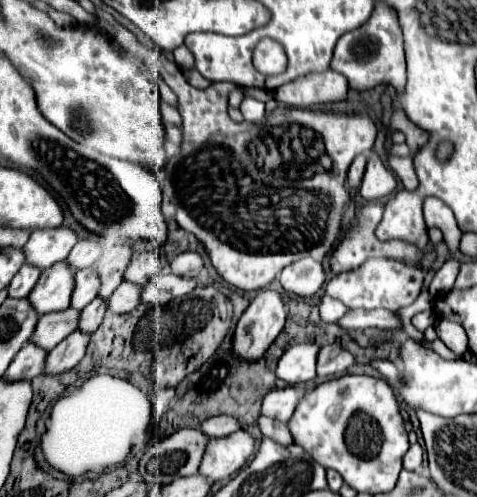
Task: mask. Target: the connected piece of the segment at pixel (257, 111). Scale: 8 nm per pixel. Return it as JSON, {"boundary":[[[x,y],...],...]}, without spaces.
{"boundary":[[[246,95],[244,101],[242,101],[242,105],[240,105],[240,111],[242,111],[242,115],[244,115],[246,121],[258,123],[264,117],[264,103],[258,101],[258,99],[254,99],[254,97],[248,97]]]}

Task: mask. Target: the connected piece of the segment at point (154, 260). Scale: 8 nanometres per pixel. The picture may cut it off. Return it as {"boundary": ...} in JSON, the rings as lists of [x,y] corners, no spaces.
{"boundary":[[[144,251],[130,261],[128,269],[124,271],[124,281],[142,287],[148,283],[152,275],[158,275],[166,265],[166,259],[162,259],[158,251]]]}

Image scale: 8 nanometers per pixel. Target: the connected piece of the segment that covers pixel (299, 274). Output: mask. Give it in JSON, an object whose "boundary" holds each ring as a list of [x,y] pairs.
{"boundary":[[[304,257],[284,267],[278,277],[286,293],[302,297],[302,299],[314,297],[326,283],[326,279],[328,279],[328,269],[324,267],[324,263],[314,261],[312,257]]]}

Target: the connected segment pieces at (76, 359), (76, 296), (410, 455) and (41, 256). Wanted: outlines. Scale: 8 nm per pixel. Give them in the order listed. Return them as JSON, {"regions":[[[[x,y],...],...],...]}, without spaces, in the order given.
{"regions":[[[[80,331],[70,333],[62,343],[58,343],[58,347],[48,351],[46,365],[44,365],[42,373],[60,375],[60,373],[76,367],[86,353],[88,341],[90,341],[90,335],[86,335],[86,333],[80,333]]],[[[94,267],[76,271],[70,307],[74,307],[76,311],[82,311],[96,297],[96,293],[98,293],[98,275],[96,275]]],[[[416,443],[416,445],[412,445],[412,447],[408,449],[408,453],[404,455],[404,467],[410,469],[410,471],[414,471],[414,469],[420,467],[420,465],[422,465],[422,447]]],[[[66,227],[56,229],[36,229],[22,247],[26,263],[38,269],[50,269],[54,263],[64,261],[76,243],[76,233]]]]}

